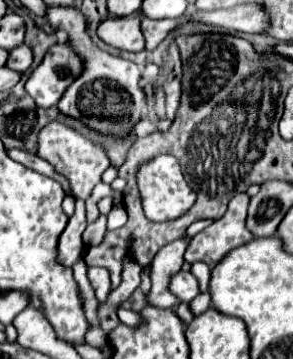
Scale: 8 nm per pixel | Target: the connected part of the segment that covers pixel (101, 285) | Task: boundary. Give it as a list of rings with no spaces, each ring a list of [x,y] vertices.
[[[89,267],[87,277],[95,291],[97,301],[105,301],[105,297],[109,295],[109,271],[101,269],[101,267]]]

